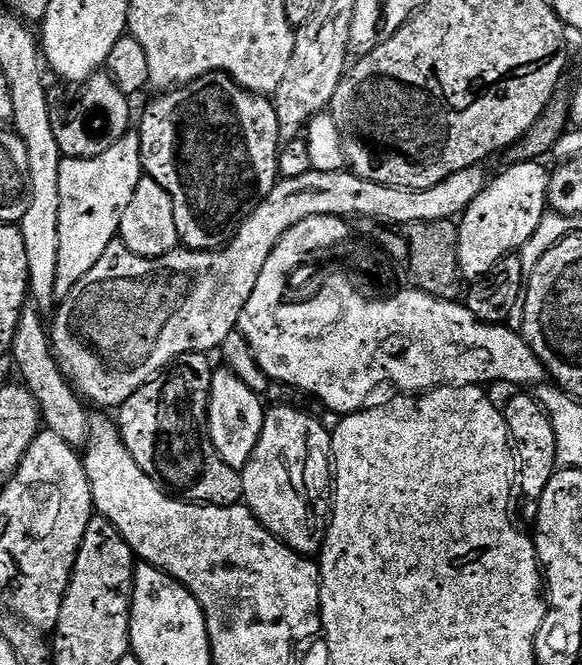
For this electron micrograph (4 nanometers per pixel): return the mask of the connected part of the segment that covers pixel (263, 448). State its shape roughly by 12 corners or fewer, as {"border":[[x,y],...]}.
{"border":[[264,413],[243,503],[296,552],[324,546],[331,431]]}

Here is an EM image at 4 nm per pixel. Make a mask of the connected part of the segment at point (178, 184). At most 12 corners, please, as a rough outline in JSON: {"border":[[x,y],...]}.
{"border":[[225,72],[138,120],[180,244],[214,252],[274,190],[280,119]]}

